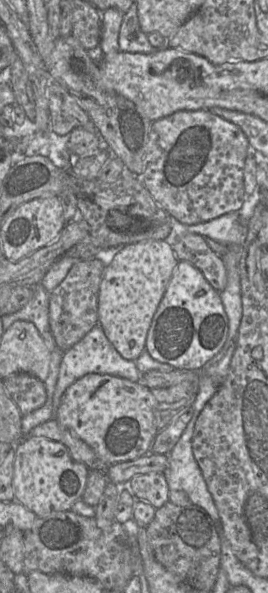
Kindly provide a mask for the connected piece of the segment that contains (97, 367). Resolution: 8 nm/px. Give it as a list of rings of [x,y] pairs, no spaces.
[[[96,324],[79,342],[63,353],[53,396],[55,410],[57,410],[67,388],[89,373],[113,375],[132,382],[138,382],[140,379],[140,373],[135,361],[123,358],[106,337],[102,327]]]

